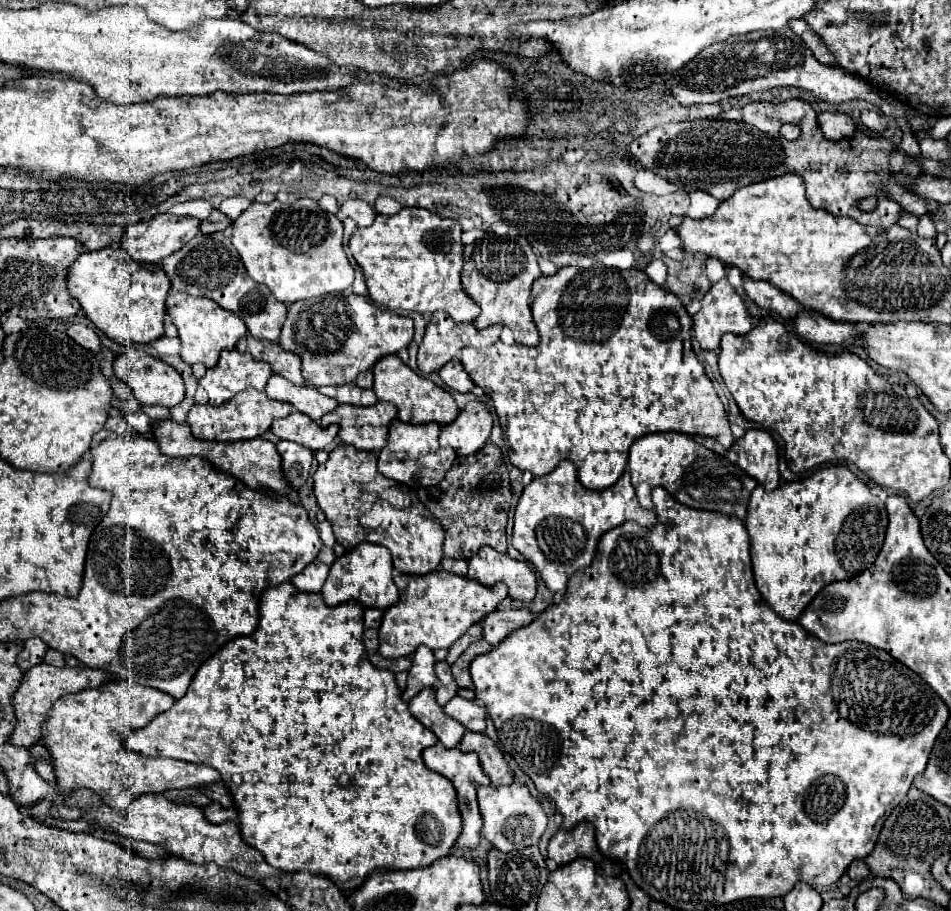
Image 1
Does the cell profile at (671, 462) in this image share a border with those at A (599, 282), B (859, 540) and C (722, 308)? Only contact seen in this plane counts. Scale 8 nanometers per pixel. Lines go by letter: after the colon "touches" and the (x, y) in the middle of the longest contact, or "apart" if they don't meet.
A: touches (653, 433)
B: touches (748, 502)
C: apart

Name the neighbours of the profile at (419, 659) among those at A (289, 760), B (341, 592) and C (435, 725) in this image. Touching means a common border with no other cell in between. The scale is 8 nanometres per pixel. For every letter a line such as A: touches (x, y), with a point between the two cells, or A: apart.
A: touches (403, 699)
B: apart
C: touches (419, 691)

